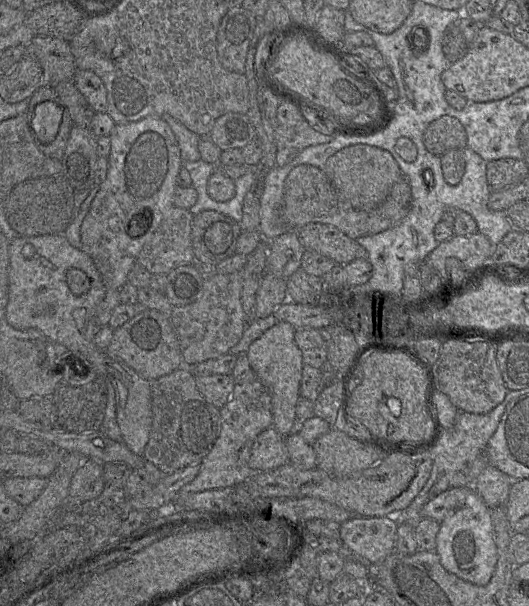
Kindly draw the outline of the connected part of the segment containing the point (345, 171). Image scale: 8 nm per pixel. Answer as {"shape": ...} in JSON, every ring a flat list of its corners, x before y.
{"shape":[[366,144,345,147,328,158,322,170,340,199,351,204,354,209,369,211,380,206,387,198,393,185,402,177,401,169,390,152]]}

